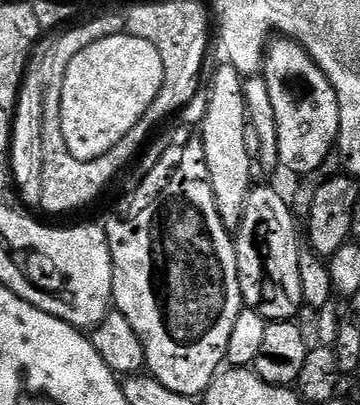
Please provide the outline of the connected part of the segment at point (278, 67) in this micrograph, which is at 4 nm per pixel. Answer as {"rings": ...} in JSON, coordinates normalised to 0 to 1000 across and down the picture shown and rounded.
{"rings":[[[764,94],[750,101],[747,116],[736,131],[725,185],[736,205],[747,212],[747,244],[758,252],[758,284],[769,289],[769,380],[775,383],[775,402],[792,417],[822,425],[831,435],[853,435],[861,425],[875,425],[908,395],[908,383],[922,383],[925,368],[933,363],[936,348],[947,333],[942,323],[942,254],[936,252],[936,232],[925,222],[925,212],[914,202],[914,193],[881,163],[881,153],[869,153],[869,143],[836,111],[819,99],[794,94]]]}

